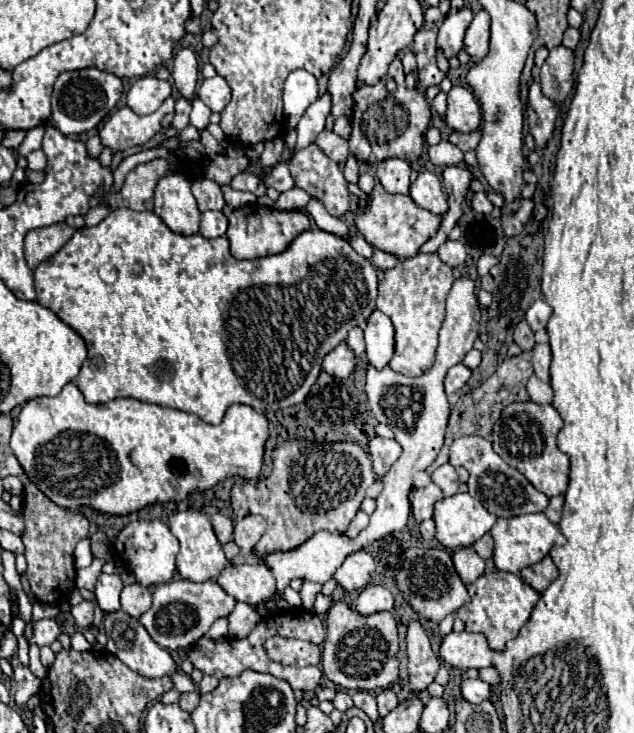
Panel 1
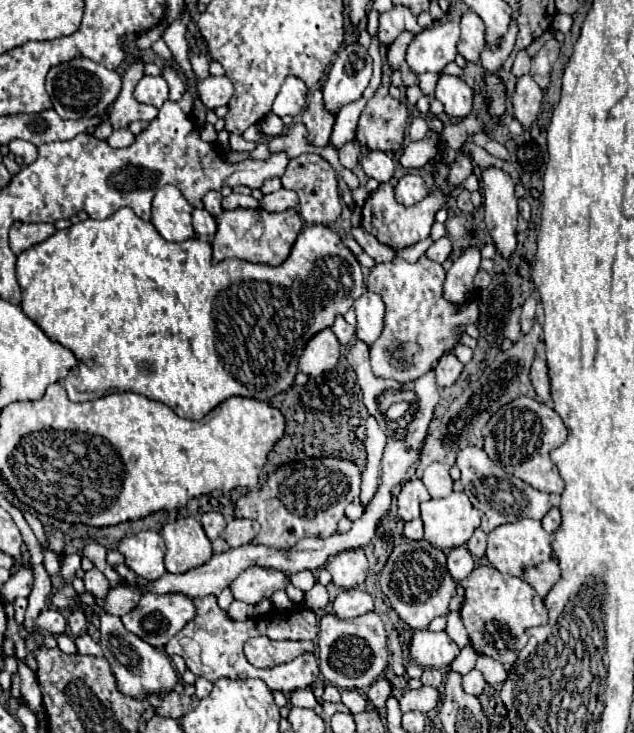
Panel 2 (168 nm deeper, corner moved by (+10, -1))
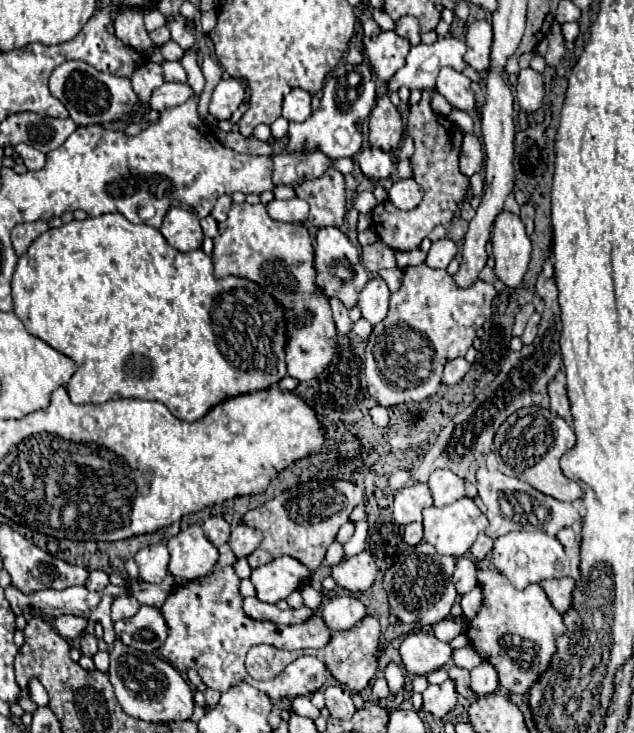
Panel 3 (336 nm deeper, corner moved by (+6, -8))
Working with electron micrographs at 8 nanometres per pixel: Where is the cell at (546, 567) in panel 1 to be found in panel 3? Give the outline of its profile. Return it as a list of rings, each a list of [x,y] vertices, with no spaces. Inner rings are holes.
[[[556,578],[556,580],[544,580],[540,584],[544,588],[544,592],[548,594],[552,606],[564,614],[570,610],[572,606],[572,592],[576,588],[576,580],[574,578]]]

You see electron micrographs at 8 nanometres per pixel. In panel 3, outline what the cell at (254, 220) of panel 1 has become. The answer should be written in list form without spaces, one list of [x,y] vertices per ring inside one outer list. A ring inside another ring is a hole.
[[[232,204],[224,230],[214,238],[214,276],[238,276],[260,284],[274,300],[284,304],[288,316],[288,374],[300,382],[308,382],[322,374],[336,354],[336,326],[328,298],[316,288],[312,238],[302,224],[284,224],[272,220],[264,204]]]

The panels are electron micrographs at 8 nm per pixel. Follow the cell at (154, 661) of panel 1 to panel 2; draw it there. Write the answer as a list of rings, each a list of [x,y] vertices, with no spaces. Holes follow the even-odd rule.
[[[102,613],[100,615],[100,635],[102,635],[100,647],[104,651],[104,657],[108,659],[114,675],[116,675],[118,689],[124,695],[140,697],[140,693],[160,693],[162,689],[172,689],[176,685],[178,677],[176,677],[176,671],[170,663],[170,657],[164,651],[148,645],[146,641],[142,641],[134,633],[128,633],[124,629],[124,623],[120,617]]]

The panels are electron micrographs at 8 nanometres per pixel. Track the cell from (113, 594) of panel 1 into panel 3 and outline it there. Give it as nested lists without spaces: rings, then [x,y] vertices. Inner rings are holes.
[[[92,570],[84,586],[88,590],[104,590],[108,584],[110,584],[110,580],[108,580],[108,574],[104,570]]]

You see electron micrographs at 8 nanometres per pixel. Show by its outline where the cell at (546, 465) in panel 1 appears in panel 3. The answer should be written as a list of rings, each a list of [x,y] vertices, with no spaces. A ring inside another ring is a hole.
[[[530,406],[522,408],[520,412],[514,412],[496,432],[494,444],[500,472],[528,482],[532,488],[540,490],[542,494],[554,496],[560,502],[574,502],[584,494],[574,480],[568,480],[560,472],[558,462],[564,452],[576,446],[576,434],[560,416],[556,416],[556,412],[546,410],[542,406]]]

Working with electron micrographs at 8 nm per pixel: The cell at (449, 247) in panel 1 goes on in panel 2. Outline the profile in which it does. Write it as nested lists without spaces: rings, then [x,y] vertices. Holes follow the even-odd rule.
[[[442,237],[442,239],[438,239],[438,241],[432,243],[432,247],[426,251],[426,257],[432,259],[432,261],[436,261],[436,263],[444,263],[448,259],[450,251],[452,251],[450,239],[448,237]]]

